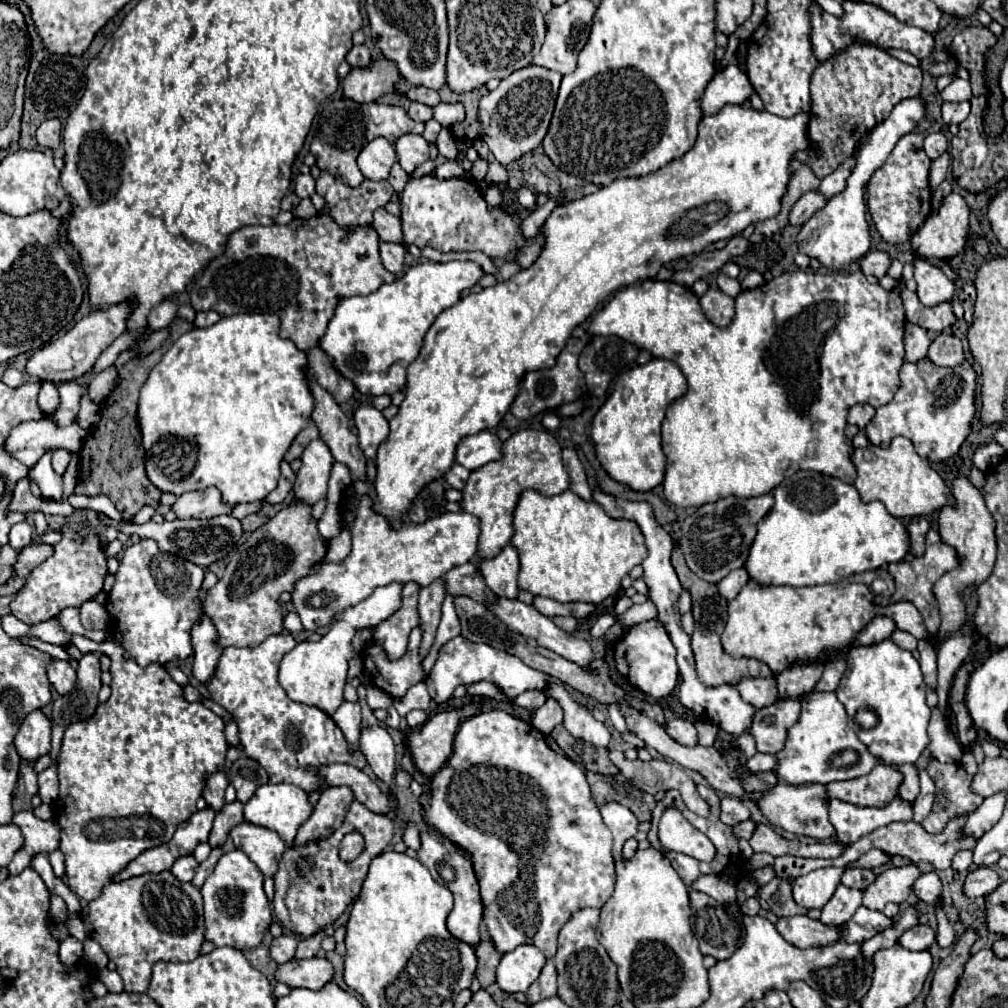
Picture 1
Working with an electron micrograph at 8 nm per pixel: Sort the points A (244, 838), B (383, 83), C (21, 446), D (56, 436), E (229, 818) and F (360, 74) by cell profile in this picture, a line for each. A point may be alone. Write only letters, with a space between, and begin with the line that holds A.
A
B F
C D
E

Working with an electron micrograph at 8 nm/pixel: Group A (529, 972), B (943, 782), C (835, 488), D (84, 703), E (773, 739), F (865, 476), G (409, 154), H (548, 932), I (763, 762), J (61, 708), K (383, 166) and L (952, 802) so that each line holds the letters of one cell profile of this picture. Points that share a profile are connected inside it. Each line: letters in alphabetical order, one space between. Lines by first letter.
A
B L
C
D J
E
F
G
H
I
K

